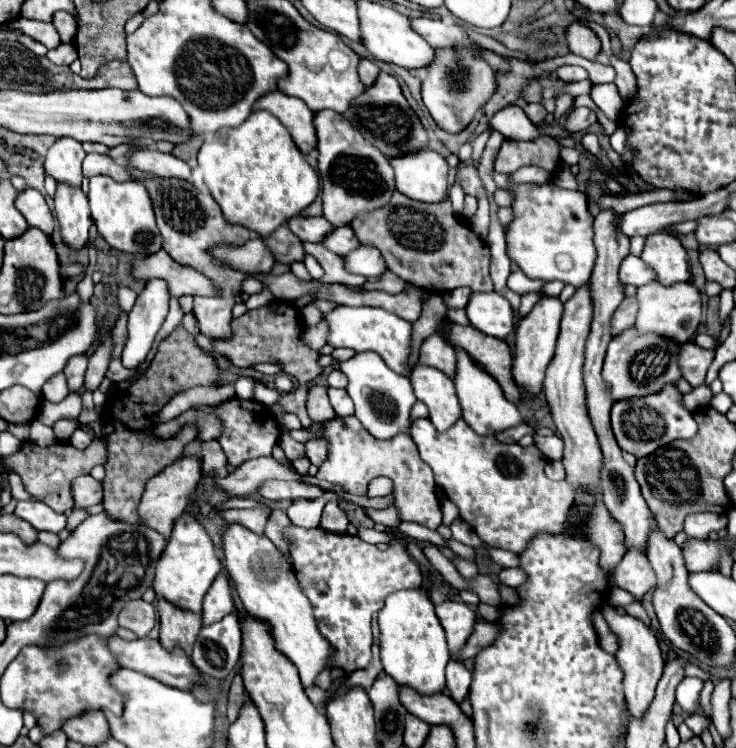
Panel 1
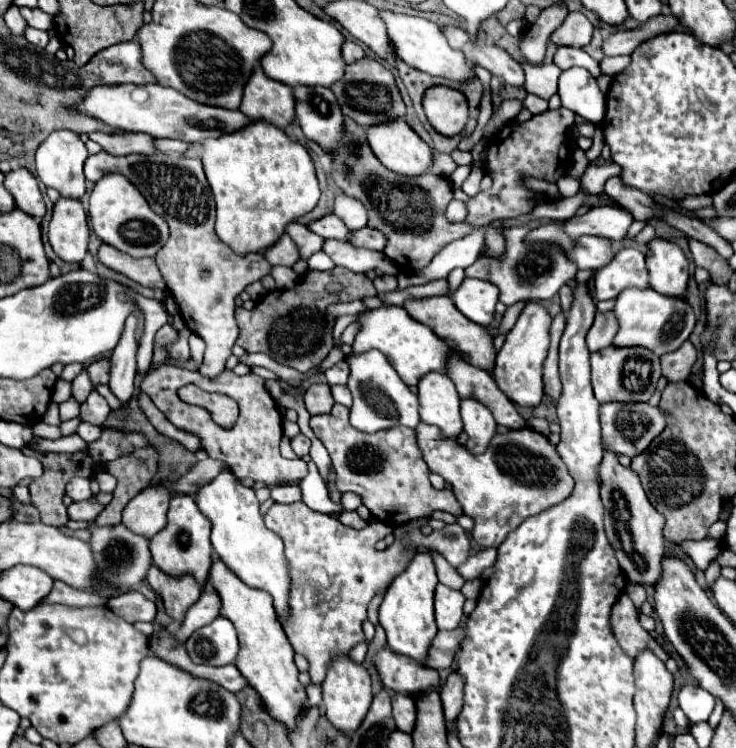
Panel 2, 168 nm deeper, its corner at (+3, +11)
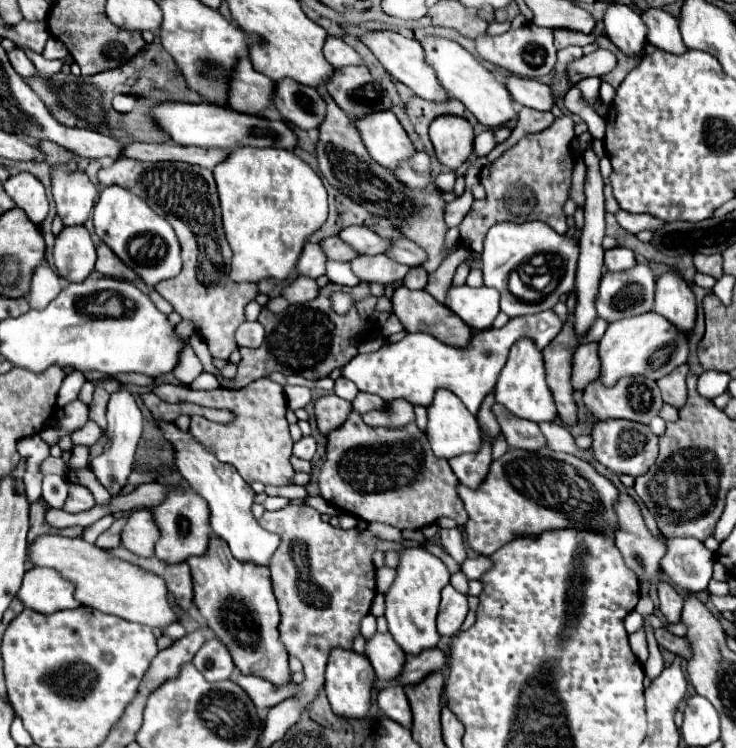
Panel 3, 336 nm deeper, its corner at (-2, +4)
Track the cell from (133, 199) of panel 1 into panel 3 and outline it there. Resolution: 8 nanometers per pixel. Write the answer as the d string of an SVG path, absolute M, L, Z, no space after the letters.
M112 185L106 187L96 205L94 205L94 231L96 235L134 271L142 277L146 285L156 285L164 279L170 279L180 273L180 245L176 239L174 229L168 221L156 215L140 197L132 195L130 191Z

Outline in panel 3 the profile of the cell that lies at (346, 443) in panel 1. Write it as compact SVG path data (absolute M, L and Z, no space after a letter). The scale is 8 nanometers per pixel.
M350 411L342 427L326 435L326 461L318 483L326 501L366 523L378 521L400 531L422 529L440 517L454 519L460 527L468 515L456 493L456 475L446 459L434 457L426 433L410 423L402 429L368 427L360 413Z

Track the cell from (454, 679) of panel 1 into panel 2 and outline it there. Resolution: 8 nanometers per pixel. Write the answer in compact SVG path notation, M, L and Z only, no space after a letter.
M457 672L449 674L449 678L439 694L441 694L441 702L443 702L447 732L451 732L455 726L455 720L461 712L461 706L463 706L463 680L461 680L461 676Z

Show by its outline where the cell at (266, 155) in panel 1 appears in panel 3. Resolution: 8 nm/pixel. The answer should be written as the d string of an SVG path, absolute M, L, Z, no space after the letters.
M238 147L222 163L214 167L214 179L218 185L222 221L226 239L232 247L232 271L234 281L260 281L274 277L284 281L292 271L294 263L302 251L302 245L310 233L320 229L328 217L328 201L322 179L316 171L302 161L298 155L286 149L256 149L256 147Z

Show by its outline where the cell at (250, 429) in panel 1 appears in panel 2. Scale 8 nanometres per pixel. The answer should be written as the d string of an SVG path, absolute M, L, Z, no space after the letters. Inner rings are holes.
M161 364L161 366L153 368L151 372L147 372L147 376L141 382L141 392L145 392L155 402L155 406L177 428L181 428L189 434L195 434L201 440L201 446L209 454L209 458L223 460L235 472L237 478L251 478L265 486L277 486L277 484L301 482L307 476L307 464L301 458L287 460L279 454L279 442L283 438L281 412L279 412L275 400L271 398L271 394L267 392L265 380L261 376L257 376L253 372L245 374L245 376L237 376L231 370L223 370L221 376L205 378L199 372L191 372L181 366ZM187 384L195 384L207 392L219 392L219 394L231 396L239 404L237 424L231 430L225 430L211 420L211 416L205 408L181 402L177 396L177 388L187 386Z

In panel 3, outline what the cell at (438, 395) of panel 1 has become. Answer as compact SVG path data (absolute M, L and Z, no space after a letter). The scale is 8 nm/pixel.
M438 389L432 405L428 407L426 435L430 439L430 447L432 447L434 455L442 457L442 459L452 459L456 455L474 453L480 449L480 429L478 429L476 417L470 415L470 411L466 411L464 403L452 391L446 391L446 389Z

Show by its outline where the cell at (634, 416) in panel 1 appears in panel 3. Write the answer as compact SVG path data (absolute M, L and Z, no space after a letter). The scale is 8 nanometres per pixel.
M606 419L606 421L598 421L592 433L592 451L596 455L596 459L608 467L612 473L616 475L644 475L650 465L656 461L658 457L658 435L652 433L652 429L648 425L642 423L634 423L634 421L624 421L624 419Z

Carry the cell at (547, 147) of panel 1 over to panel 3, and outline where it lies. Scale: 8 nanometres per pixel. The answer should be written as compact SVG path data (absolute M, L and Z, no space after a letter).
M568 115L556 117L556 121L548 129L526 135L514 147L504 151L496 161L482 169L480 183L486 189L486 199L474 201L472 209L464 217L464 223L458 225L460 239L468 249L480 253L486 231L500 221L544 221L558 233L568 231L568 223L564 223L564 203L568 199L572 183L574 137L574 121Z

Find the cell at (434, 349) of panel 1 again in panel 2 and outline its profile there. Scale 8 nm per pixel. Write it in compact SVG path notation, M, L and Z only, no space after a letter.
M453 356L449 360L449 378L455 382L461 398L473 398L485 404L497 424L507 426L509 430L521 430L527 426L527 420L517 412L513 402L497 388L487 370L475 368L459 356Z

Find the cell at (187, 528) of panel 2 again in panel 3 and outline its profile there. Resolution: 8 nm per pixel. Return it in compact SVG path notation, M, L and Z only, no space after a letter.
M170 491L166 501L162 501L158 507L152 509L154 519L160 527L160 539L156 543L156 557L166 565L178 565L184 563L188 557L196 555L202 557L208 551L210 543L210 511L194 491Z

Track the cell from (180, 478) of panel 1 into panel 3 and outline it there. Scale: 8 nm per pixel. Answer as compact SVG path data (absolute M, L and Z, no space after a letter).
M150 509L132 511L126 527L122 529L122 545L138 557L152 557L158 535L158 523L154 523Z

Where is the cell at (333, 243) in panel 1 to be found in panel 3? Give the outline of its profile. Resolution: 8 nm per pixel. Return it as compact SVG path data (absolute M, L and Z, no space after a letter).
M404 237L390 239L390 251L386 251L386 255L408 267L418 267L426 259L426 253L416 243L412 243Z

